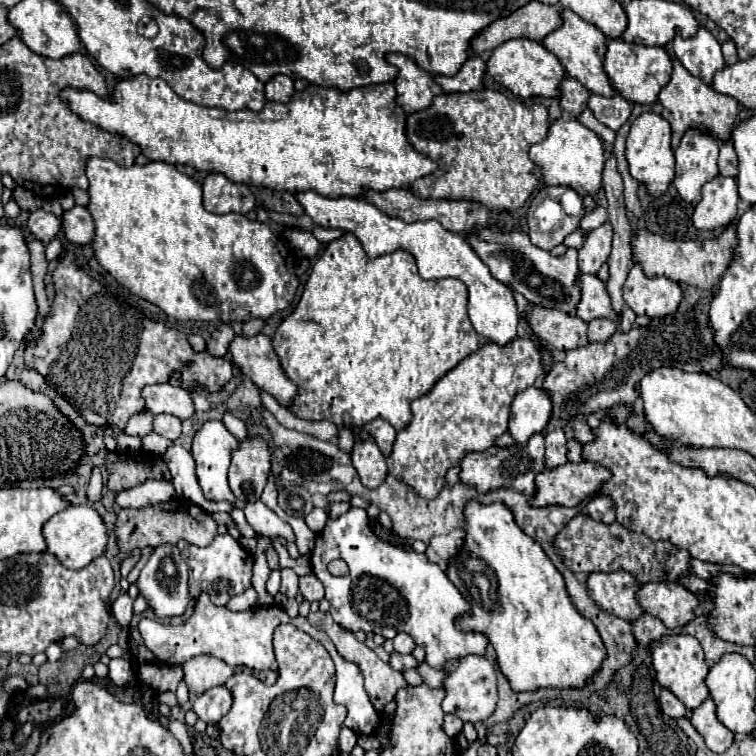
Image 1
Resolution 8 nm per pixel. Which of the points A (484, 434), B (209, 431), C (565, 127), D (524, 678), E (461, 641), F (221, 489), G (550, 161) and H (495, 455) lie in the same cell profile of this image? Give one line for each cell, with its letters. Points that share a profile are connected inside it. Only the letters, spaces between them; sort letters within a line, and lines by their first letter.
A
B F
C G
D
E
H

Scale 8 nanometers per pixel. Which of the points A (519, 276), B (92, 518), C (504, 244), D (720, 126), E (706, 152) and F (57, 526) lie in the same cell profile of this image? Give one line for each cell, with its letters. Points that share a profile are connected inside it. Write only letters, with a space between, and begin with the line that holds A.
A C
B F
D
E

